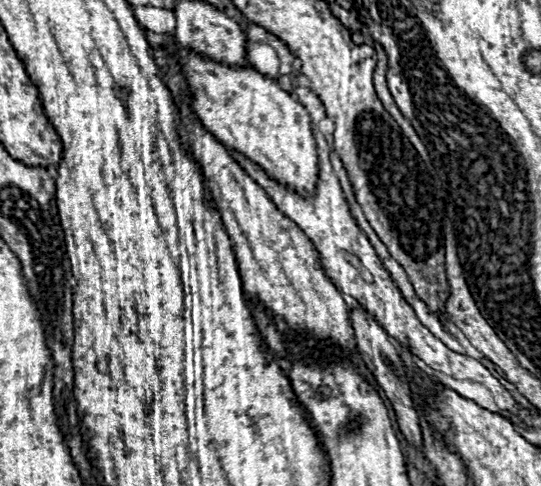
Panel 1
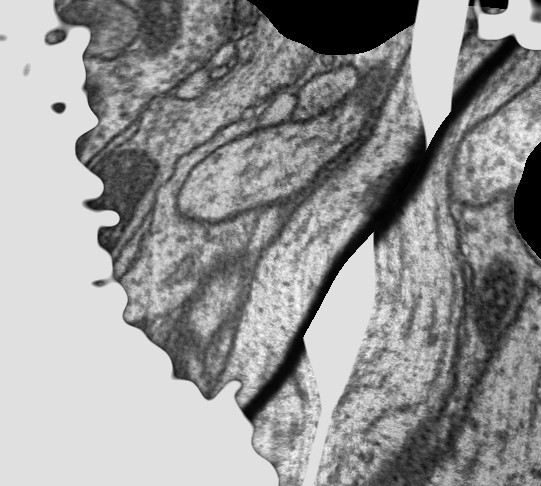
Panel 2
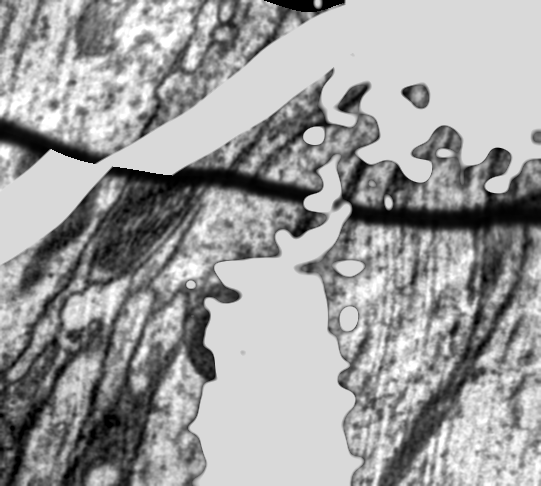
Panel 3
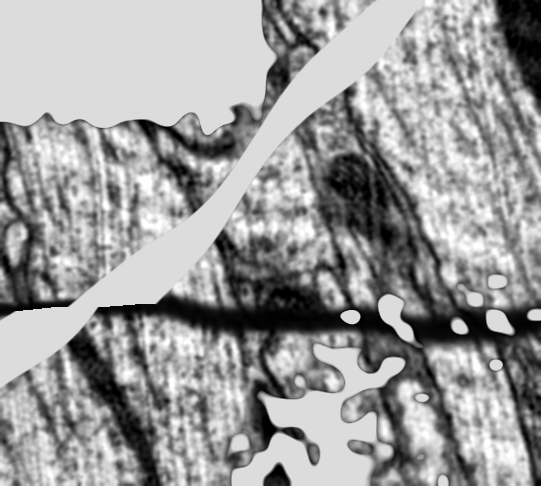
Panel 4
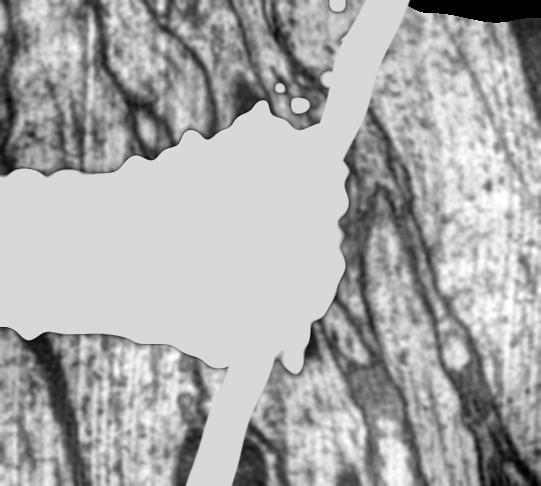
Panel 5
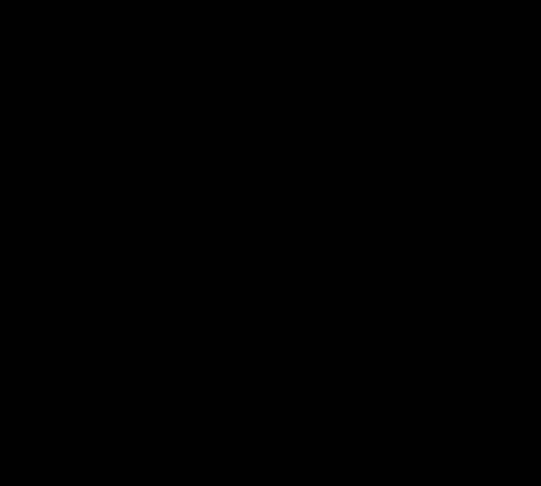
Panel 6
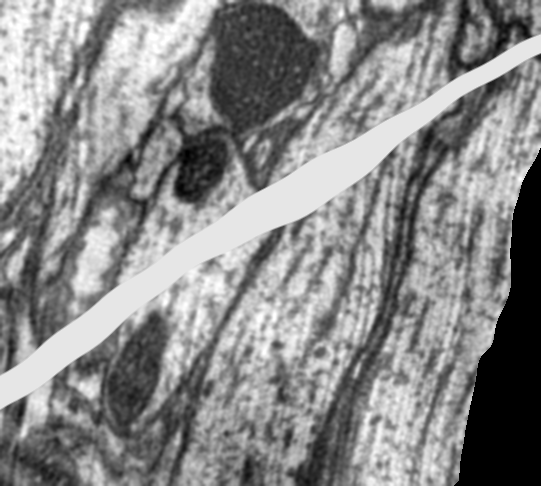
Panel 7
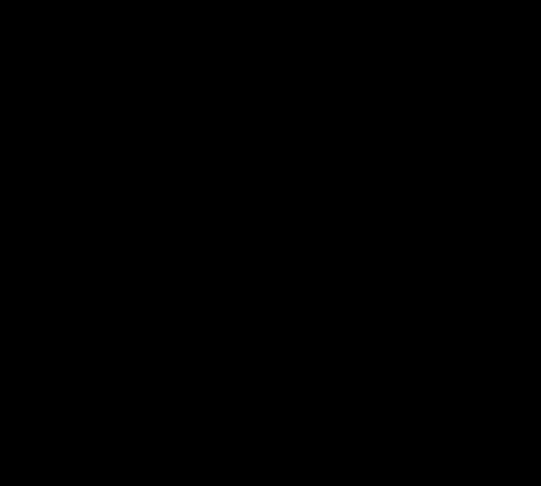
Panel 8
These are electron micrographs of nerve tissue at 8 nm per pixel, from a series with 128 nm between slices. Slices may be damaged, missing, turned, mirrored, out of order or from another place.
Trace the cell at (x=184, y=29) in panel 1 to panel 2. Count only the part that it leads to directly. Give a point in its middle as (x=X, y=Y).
(x=323, y=92)

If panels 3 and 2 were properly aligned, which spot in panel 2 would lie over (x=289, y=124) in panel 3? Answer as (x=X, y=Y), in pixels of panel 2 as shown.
(x=271, y=107)

